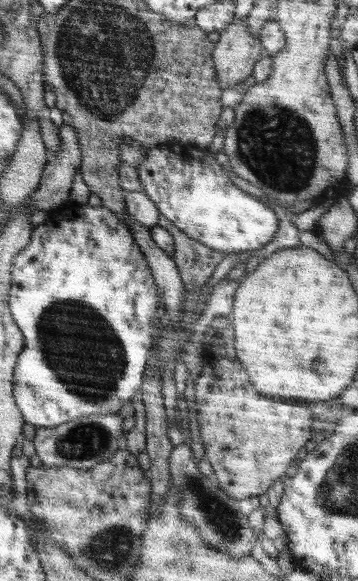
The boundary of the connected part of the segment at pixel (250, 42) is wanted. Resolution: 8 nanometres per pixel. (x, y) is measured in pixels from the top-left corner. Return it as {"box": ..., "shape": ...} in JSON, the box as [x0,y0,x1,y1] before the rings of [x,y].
{"box":[213,18,265,89],"shape":[[[246,18],[234,20],[214,44],[213,60],[222,89],[239,85],[253,75],[254,65],[263,58],[265,49],[257,35],[251,34]]]}

